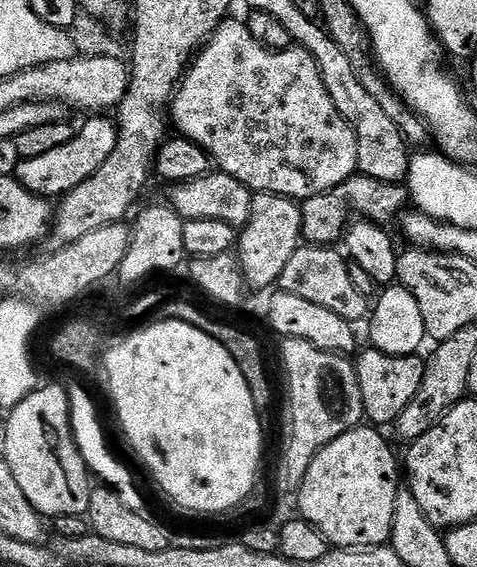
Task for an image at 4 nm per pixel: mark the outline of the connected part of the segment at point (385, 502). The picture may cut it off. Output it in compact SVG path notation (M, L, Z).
M360 425L346 431L313 457L313 465L309 465L309 473L305 473L305 481L297 496L298 514L306 523L312 523L332 548L382 547L391 538L393 505L401 490L401 463L395 460L390 445L378 434L382 435L371 425Z

